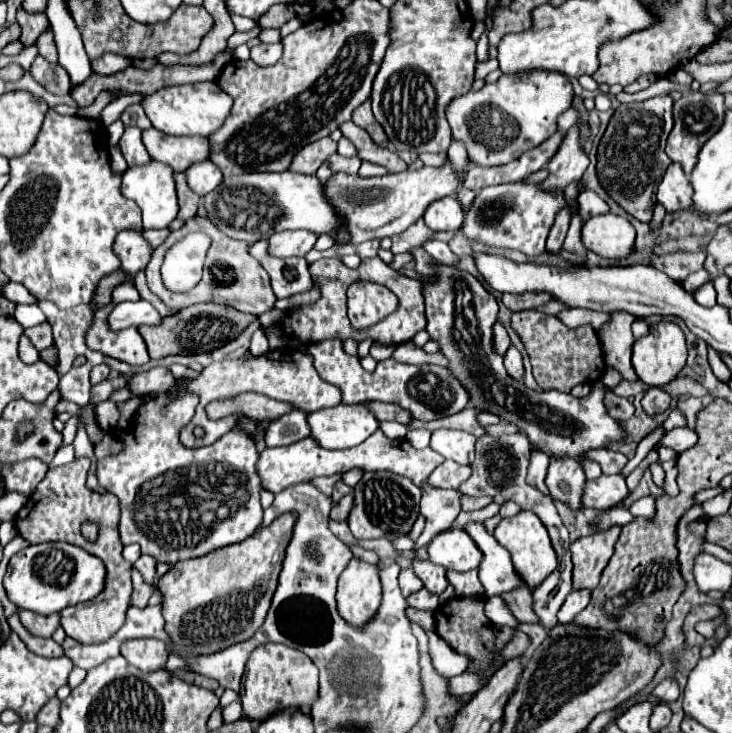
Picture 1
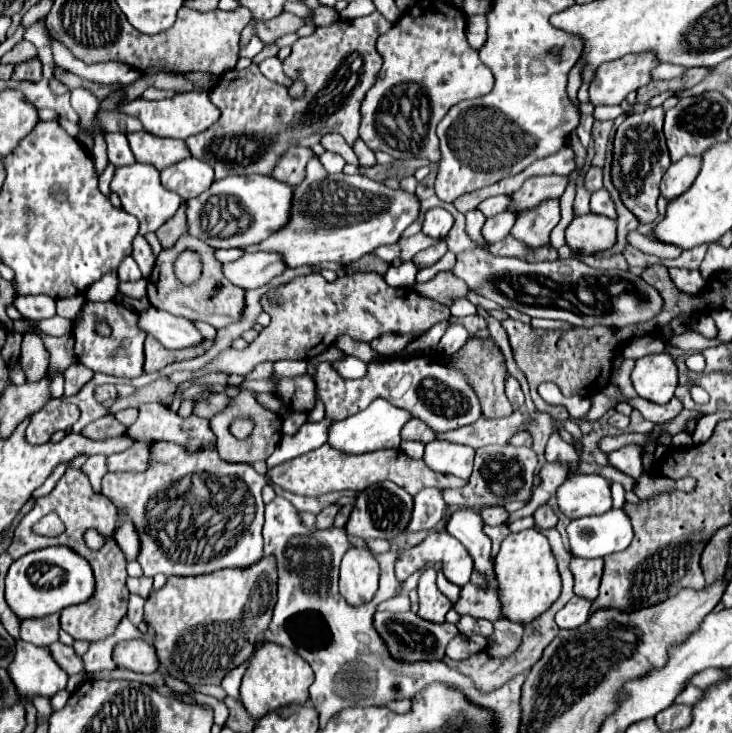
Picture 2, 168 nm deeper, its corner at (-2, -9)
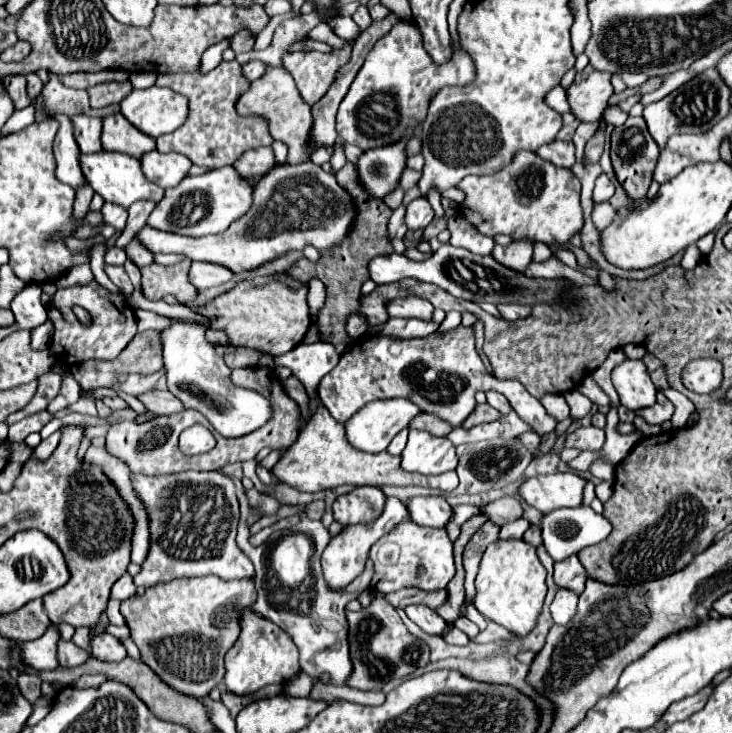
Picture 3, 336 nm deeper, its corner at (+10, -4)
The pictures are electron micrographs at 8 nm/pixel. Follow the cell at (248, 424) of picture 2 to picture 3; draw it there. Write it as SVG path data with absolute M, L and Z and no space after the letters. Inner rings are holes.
M174 321L160 331L164 345L164 367L168 375L168 391L184 401L188 409L198 409L222 437L242 437L262 427L270 419L270 403L252 389L232 385L230 369L206 341L208 325Z

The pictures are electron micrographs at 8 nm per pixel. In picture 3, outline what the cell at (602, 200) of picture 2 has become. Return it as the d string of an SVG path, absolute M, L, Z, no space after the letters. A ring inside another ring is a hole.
M602 173L602 175L596 179L596 187L594 187L592 201L594 201L594 203L604 203L604 201L608 201L612 195L614 195L614 183Z

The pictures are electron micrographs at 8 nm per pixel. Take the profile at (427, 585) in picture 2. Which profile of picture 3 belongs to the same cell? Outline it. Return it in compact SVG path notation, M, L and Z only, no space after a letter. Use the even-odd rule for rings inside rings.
M408 605L408 609L404 611L428 635L440 635L442 629L446 627L446 621L434 609L428 609L424 605Z

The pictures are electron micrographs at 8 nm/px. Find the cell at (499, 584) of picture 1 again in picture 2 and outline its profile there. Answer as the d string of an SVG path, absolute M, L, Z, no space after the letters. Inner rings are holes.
M456 510L446 516L446 532L460 540L464 548L470 552L476 570L494 582L492 562L490 562L490 540L482 532L482 518L474 510Z

